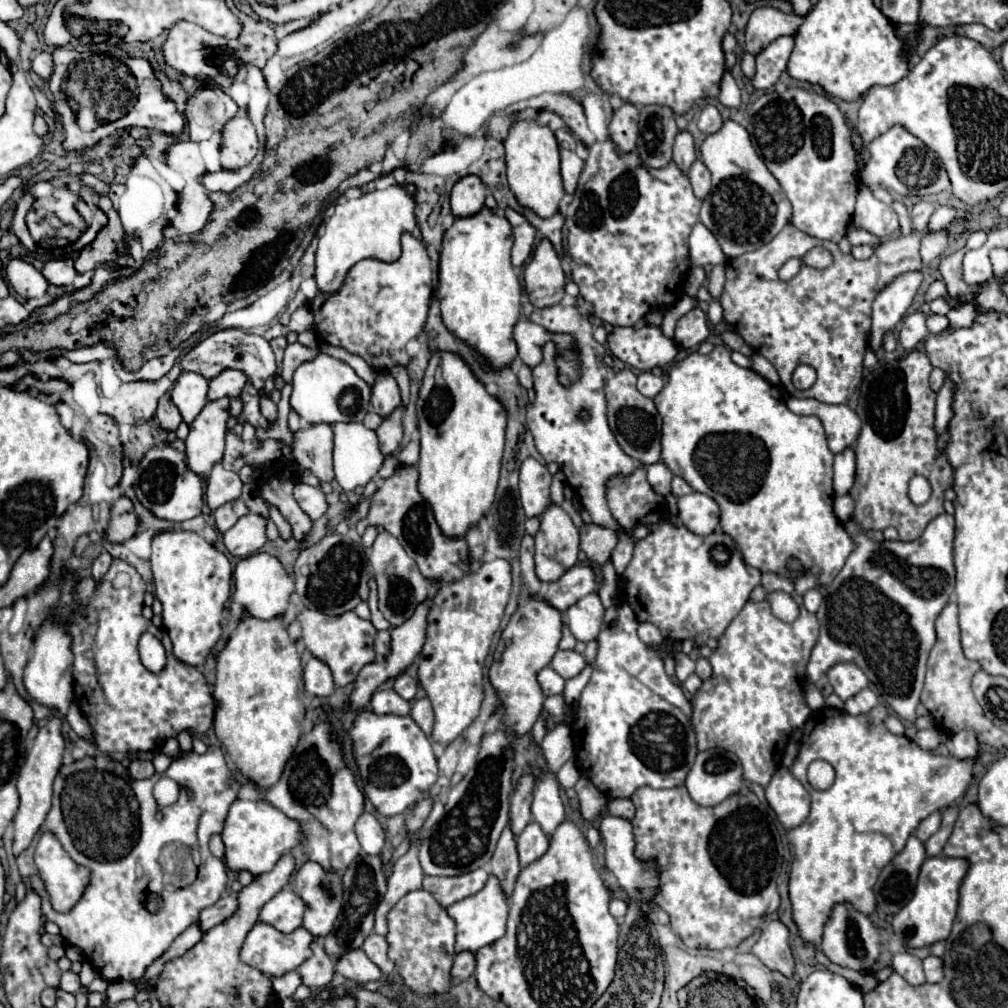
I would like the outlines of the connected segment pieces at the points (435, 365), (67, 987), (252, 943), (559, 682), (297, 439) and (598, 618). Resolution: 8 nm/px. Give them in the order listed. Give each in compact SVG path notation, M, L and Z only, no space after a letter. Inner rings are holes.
M440 352L430 358L426 368L416 400L416 414L420 428L418 490L432 506L442 534L464 538L494 502L504 450L506 410L486 392L462 358Z
M72 970L70 972L64 972L62 974L62 980L60 980L60 990L64 990L64 992L70 992L70 994L76 994L78 990L80 990L80 980L78 980L78 974L74 974Z
M256 922L256 926L248 932L248 936L244 940L244 946L240 950L240 960L252 968L258 968L266 976L284 976L284 974L296 970L304 960L308 960L312 956L312 950L310 950L312 942L314 942L314 936L308 934L308 930L304 930L302 926L300 926L300 930L284 934L284 932L276 930L274 926Z
M546 666L546 668L538 674L538 682L540 682L540 686L542 686L542 690L544 690L546 696L562 694L564 684L566 684L566 680L564 680L560 674L556 674L550 666Z
M316 424L294 434L292 458L298 470L310 470L322 482L334 480L332 470L332 426Z
M596 592L580 598L574 606L566 610L566 624L570 626L574 638L580 642L596 640L604 624L604 606Z

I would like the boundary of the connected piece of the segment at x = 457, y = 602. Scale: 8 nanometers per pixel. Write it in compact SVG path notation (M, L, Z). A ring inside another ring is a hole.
M498 558L484 562L480 570L472 570L458 582L444 582L432 596L426 640L418 656L418 680L434 708L432 740L442 746L448 746L458 734L462 734L480 710L484 660L492 636L500 628L510 590L510 564Z

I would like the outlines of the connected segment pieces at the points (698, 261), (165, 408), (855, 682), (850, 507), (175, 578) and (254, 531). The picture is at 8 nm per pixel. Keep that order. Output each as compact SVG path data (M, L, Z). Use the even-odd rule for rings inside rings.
M698 222L690 234L690 260L692 266L716 266L726 262L718 240L702 222Z
M164 394L158 402L158 408L156 408L156 414L154 414L154 420L158 422L158 426L166 432L170 430L176 430L182 422L182 416L178 412L178 408L172 404L170 400L170 394Z
M844 662L844 664L836 664L826 672L836 696L840 696L844 702L852 696L856 696L862 688L866 688L870 682L864 676L864 672L852 664L852 662Z
M836 496L838 502L838 520L840 522L848 522L848 518L852 518L852 512L854 512L854 502L850 496Z
M166 532L154 536L150 564L156 598L162 602L162 624L168 630L176 658L188 666L202 666L222 634L220 620L232 584L228 558L196 532Z
M246 514L242 516L230 530L224 532L222 540L224 540L224 546L226 550L232 554L232 556L238 556L238 558L246 558L250 554L254 554L258 548L264 546L264 542L268 540L266 538L266 532L264 532L264 518L258 516L258 514Z

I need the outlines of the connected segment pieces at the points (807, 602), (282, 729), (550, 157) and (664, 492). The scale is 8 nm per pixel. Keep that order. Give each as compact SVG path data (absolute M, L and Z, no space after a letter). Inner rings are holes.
M812 588L812 590L808 590L808 592L804 594L804 606L806 606L810 612L816 612L818 606L820 606L820 602L822 602L822 594L820 594L816 588Z
M244 616L232 632L216 666L216 716L214 734L226 748L238 772L266 790L280 780L304 720L304 682L296 644L290 640L282 618L258 620Z
M516 120L510 128L508 138L504 140L506 148L506 168L508 168L508 186L514 192L516 200L530 208L540 218L550 218L558 212L560 200L564 198L564 186L560 176L560 154L558 144L548 126L540 126L536 120L522 122Z
M664 462L652 464L646 468L646 480L652 486L652 490L660 496L668 496L670 494L670 480L672 480L672 472L668 470L668 466Z

